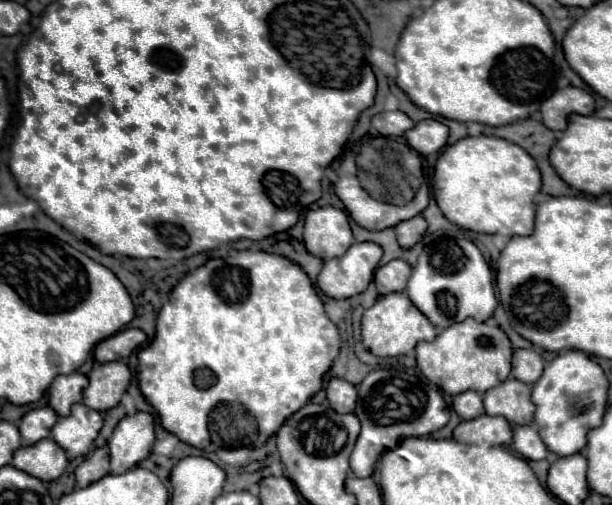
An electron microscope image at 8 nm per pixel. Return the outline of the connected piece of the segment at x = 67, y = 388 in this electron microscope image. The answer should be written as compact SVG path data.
M80 372L58 374L50 386L50 406L58 412L58 416L70 416L72 404L82 400L82 392L88 384L88 378Z

